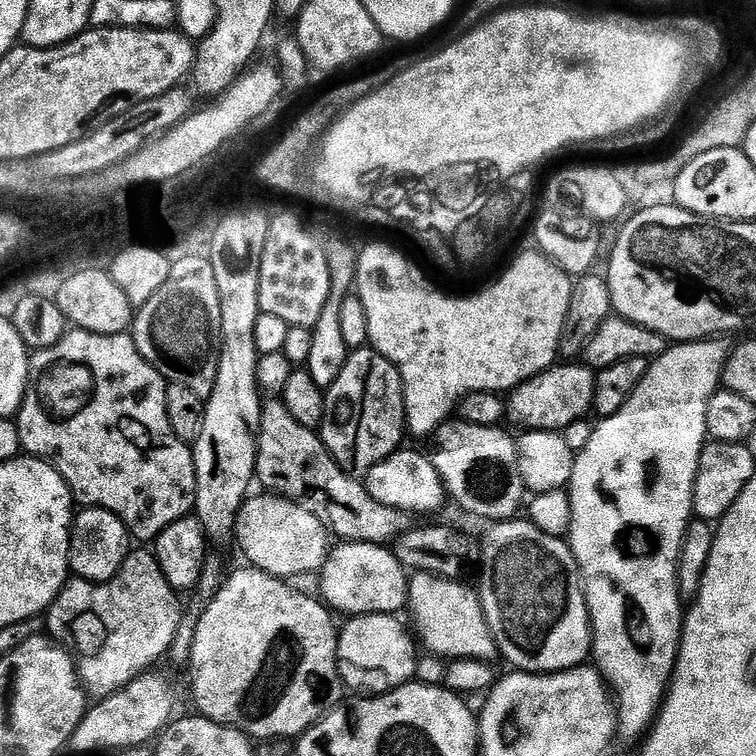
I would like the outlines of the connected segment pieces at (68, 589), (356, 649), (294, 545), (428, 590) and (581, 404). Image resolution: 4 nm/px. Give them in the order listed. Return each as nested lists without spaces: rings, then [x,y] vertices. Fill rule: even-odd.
[[[144,546],[137,548],[140,548],[137,552],[136,549],[129,551],[118,574],[114,574],[114,578],[105,584],[92,584],[89,580],[79,578],[69,579],[46,613],[46,628],[51,639],[67,649],[75,660],[80,682],[93,701],[105,700],[107,696],[122,691],[137,676],[149,671],[167,652],[173,651],[176,637],[182,632],[181,597],[170,586],[170,582],[166,582],[166,574],[162,574],[162,566],[156,560],[155,551],[148,549],[147,552]]]
[[[384,613],[382,615],[366,615],[351,617],[348,624],[339,631],[339,654],[337,656],[341,679],[347,689],[358,690],[360,694],[368,696],[384,695],[394,688],[400,688],[409,683],[416,676],[416,667],[419,664],[417,643],[413,635],[406,632],[395,615]]]
[[[275,494],[253,495],[245,499],[244,505],[240,508],[240,513],[236,515],[236,527],[234,529],[234,540],[240,543],[240,548],[244,551],[244,556],[249,565],[260,568],[264,572],[269,572],[271,576],[281,578],[292,578],[288,576],[304,576],[307,572],[319,573],[324,564],[328,561],[330,553],[330,533],[324,524],[317,518],[313,509],[295,500],[286,500],[282,496]]]
[[[417,572],[411,577],[408,600],[410,613],[416,619],[415,635],[431,655],[461,660],[491,661],[497,655],[496,640],[486,622],[480,593],[467,588],[460,580],[446,580],[429,572]]]
[[[564,362],[541,372],[511,393],[510,410],[528,430],[560,432],[593,411],[597,373],[584,362]]]

